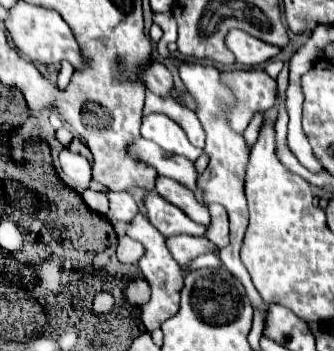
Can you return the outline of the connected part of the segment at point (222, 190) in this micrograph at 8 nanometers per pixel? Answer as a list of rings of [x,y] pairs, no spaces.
[[[181,62],[179,64],[179,76],[183,80],[183,84],[187,86],[189,94],[195,98],[197,102],[197,116],[207,132],[207,144],[205,144],[205,154],[211,158],[207,170],[201,174],[199,184],[203,184],[203,192],[207,192],[207,200],[217,202],[221,206],[225,206],[225,210],[229,212],[229,222],[231,222],[231,244],[223,250],[219,250],[219,258],[225,264],[225,268],[243,282],[243,286],[247,288],[247,296],[251,296],[251,304],[253,308],[267,308],[267,304],[261,300],[259,292],[255,290],[251,276],[247,272],[247,268],[243,266],[241,258],[239,258],[239,250],[241,250],[241,240],[243,240],[243,232],[247,228],[247,200],[243,196],[243,172],[249,160],[249,152],[247,152],[247,144],[245,138],[241,134],[235,134],[229,124],[227,124],[227,110],[233,106],[233,94],[231,90],[221,82],[221,70],[217,70],[215,66],[203,66],[203,64],[193,64],[193,62]]]

